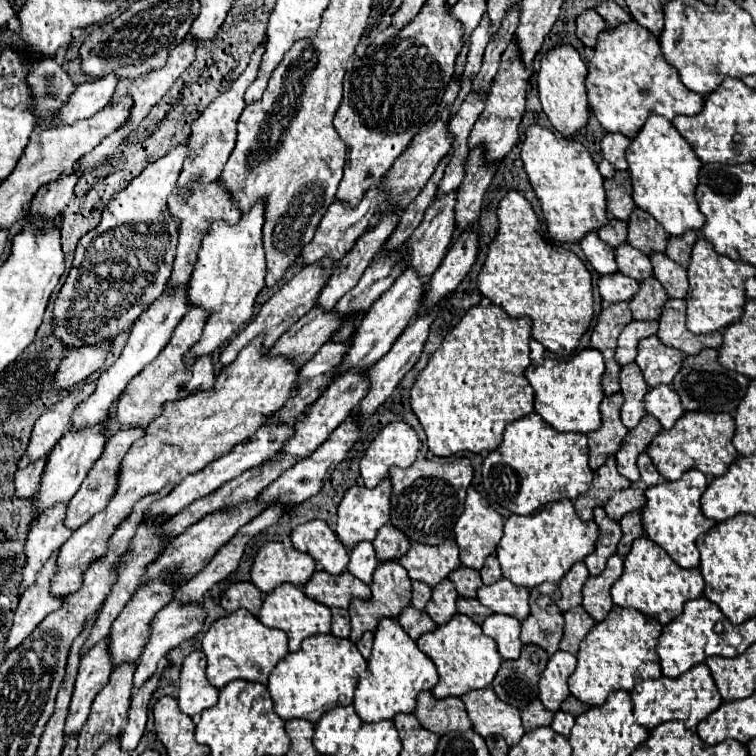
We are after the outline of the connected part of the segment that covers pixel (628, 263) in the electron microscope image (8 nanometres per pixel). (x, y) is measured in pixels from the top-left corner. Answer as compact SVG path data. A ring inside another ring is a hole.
M623 243L623 247L615 247L615 261L621 273L631 275L637 281L643 281L645 277L651 277L653 267L647 255L631 247L629 243Z

